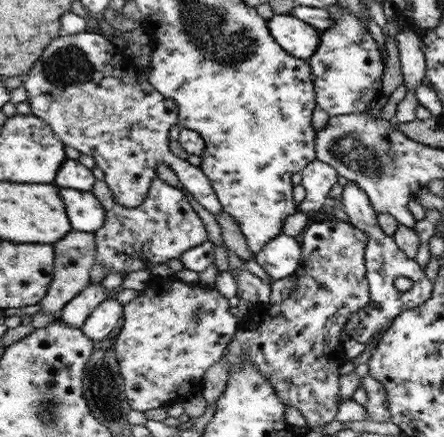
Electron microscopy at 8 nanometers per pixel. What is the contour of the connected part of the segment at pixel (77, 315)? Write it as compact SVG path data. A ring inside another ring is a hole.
M101 282L89 283L75 298L71 299L57 319L62 323L71 324L72 327L82 328L96 306L107 299L107 293L107 289Z

